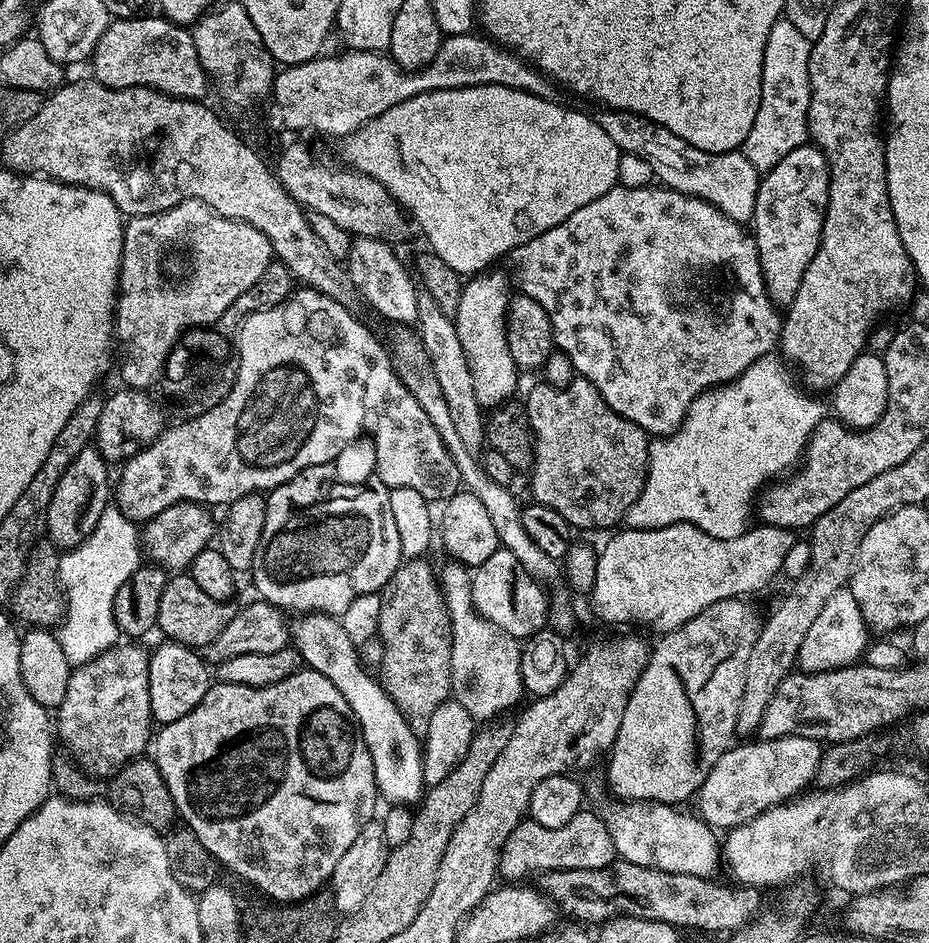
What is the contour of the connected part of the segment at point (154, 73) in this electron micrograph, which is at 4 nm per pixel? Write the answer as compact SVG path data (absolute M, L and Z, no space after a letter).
M163 15L116 18L97 42L90 57L91 75L108 88L154 88L181 100L199 101L210 92L210 81L194 50L194 38L187 27Z

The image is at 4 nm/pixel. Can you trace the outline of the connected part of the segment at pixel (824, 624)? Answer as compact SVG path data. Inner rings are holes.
M851 587L839 588L822 606L814 618L806 638L800 644L798 668L802 672L829 672L835 668L847 668L865 655L870 644L870 629L862 618L862 610L854 598Z

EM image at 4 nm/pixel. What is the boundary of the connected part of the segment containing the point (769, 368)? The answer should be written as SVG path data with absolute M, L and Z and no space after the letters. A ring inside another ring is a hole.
M769 354L758 358L737 380L731 380L729 384L721 384L719 388L711 388L710 391L704 392L698 397L690 406L677 432L672 433L670 436L653 439L648 445L648 476L644 479L642 494L638 494L638 498L630 506L628 513L624 515L623 523L627 525L629 529L662 528L676 523L688 523L701 528L706 534L713 535L714 538L720 539L738 538L739 535L747 531L750 528L748 519L754 516L754 501L757 499L758 493L769 482L783 477L789 470L797 467L798 461L805 455L805 448L808 444L808 440L812 436L812 432L815 431L816 427L826 418L825 401L823 404L822 401L815 400L814 397L807 396L806 393L800 392L799 386L787 376L787 367L789 368L789 365L776 354Z

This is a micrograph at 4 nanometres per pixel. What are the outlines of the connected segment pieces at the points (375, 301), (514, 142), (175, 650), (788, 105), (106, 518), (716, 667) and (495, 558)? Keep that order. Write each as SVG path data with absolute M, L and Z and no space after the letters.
M358 236L352 241L346 257L346 267L350 278L360 291L363 303L372 307L380 316L385 316L398 326L412 326L419 318L418 304L420 292L413 273L396 257L391 243L375 240L369 236Z
M483 84L482 86L447 88L446 90L430 91L426 94L415 95L398 106L384 111L378 118L351 132L343 139L342 150L345 160L357 172L362 172L375 181L382 183L395 198L396 203L409 212L413 223L418 224L428 244L427 247L445 262L446 266L461 276L479 275L485 271L496 258L510 254L520 248L546 229L552 229L568 220L570 214L582 206L596 201L612 188L617 187L620 174L620 159L622 153L616 142L611 141L610 134L603 130L600 122L586 113L548 100L539 93L520 91L514 87Z
M165 639L163 643L156 649L153 647L148 657L150 710L153 721L160 726L178 722L178 718L186 718L190 710L194 710L204 701L210 687L207 668L209 665L197 649L180 644L177 640Z
M781 18L770 26L770 38L766 38L766 54L762 66L762 98L758 106L758 115L750 134L746 134L742 151L746 158L760 173L769 172L790 150L809 143L808 111L812 101L810 70L808 59L812 53L813 41L798 31L798 26L786 18Z
M115 506L104 509L96 528L81 544L61 551L60 587L66 593L66 618L58 625L58 635L69 664L85 664L107 648L116 647L122 633L114 618L114 598L141 564L141 529Z
M744 598L730 599L714 602L712 606L706 606L697 617L690 619L683 626L672 632L665 632L659 637L657 644L651 645L648 653L648 665L644 672L636 679L630 698L626 702L626 710L620 715L618 734L614 738L608 760L608 784L617 792L619 799L624 802L651 802L654 804L683 805L683 800L690 801L697 795L711 768L721 758L722 754L731 748L737 739L736 723L738 722L738 706L742 702L742 689L746 687L746 658L750 658L750 650L754 650L754 642L760 633L762 616L748 605Z
M501 546L494 554L490 554L490 558L486 558L486 562L475 565L472 572L472 601L477 614L489 620L495 628L517 638L527 638L541 631L550 620L550 603L548 604L548 596L540 584L543 583L537 577L531 576L522 566L522 562L518 562L518 558L510 554L510 550Z

